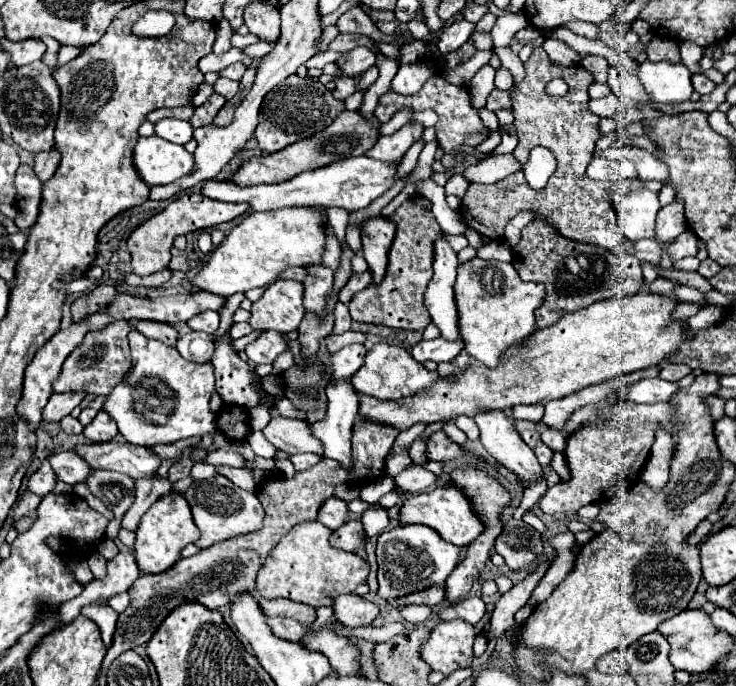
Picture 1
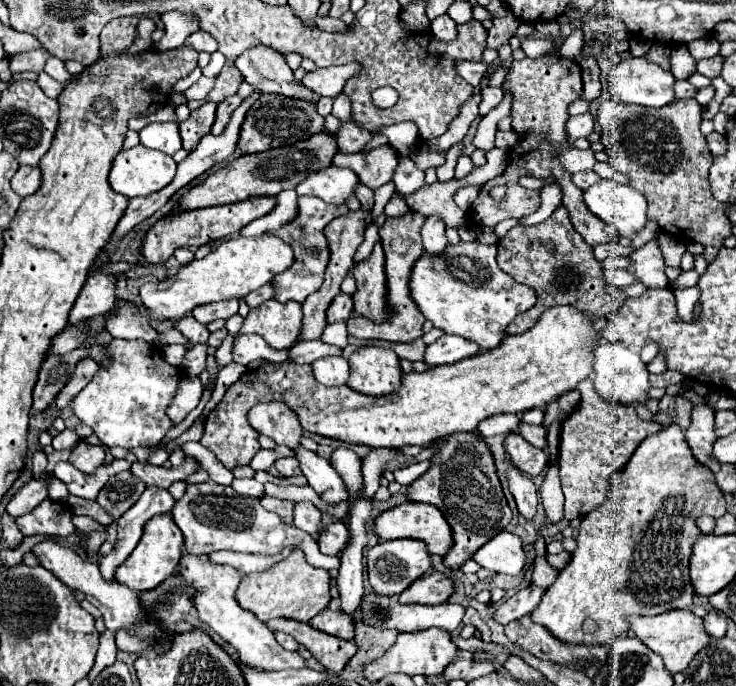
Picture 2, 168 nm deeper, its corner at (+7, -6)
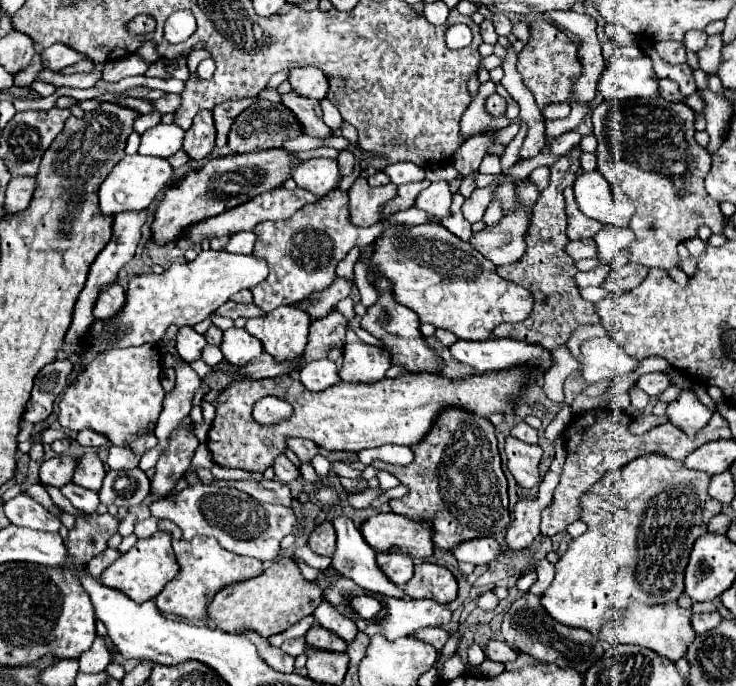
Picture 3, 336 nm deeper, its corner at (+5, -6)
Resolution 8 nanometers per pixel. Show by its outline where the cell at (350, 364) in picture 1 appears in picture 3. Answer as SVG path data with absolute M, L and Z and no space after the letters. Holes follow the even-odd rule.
M328 358L314 360L314 362L306 364L306 366L300 370L300 382L302 382L310 392L326 390L326 388L334 386L336 382L340 382L336 364L334 364L332 360L328 360Z

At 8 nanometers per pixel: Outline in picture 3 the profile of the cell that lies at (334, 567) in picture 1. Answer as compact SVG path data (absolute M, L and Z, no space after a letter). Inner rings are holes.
M280 558L272 562L260 576L220 590L206 608L210 620L208 626L228 634L252 630L260 636L272 636L288 630L292 624L310 616L320 602L322 590L304 580L300 568L292 562L292 558Z

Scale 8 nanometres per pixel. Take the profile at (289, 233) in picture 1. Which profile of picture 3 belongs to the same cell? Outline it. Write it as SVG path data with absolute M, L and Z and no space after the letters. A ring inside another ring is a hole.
M206 250L196 256L194 262L174 262L162 274L138 274L132 276L126 290L126 306L110 320L94 320L94 326L86 332L80 344L64 344L66 358L80 354L102 354L110 348L128 348L142 344L158 344L168 326L194 326L208 318L218 306L230 300L232 294L260 284L268 274L268 264L252 254L228 254Z

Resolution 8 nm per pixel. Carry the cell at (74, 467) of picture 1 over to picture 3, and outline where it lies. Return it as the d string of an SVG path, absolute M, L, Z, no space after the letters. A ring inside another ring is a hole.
M70 482L70 484L62 486L60 492L62 492L70 502L72 502L74 508L82 510L84 514L94 514L94 512L98 510L100 500L98 500L98 494L92 492L92 490L86 490L86 488L76 486L74 482Z

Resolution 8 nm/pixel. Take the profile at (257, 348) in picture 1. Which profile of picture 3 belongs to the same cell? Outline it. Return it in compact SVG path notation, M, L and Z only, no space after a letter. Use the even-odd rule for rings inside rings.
M228 328L222 336L220 350L224 354L224 360L236 366L244 366L246 362L264 352L262 344L254 336L250 336L244 328Z

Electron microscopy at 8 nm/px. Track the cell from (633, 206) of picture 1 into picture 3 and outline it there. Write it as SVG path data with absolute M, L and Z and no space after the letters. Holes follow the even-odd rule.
M582 172L574 182L574 196L580 212L592 220L602 224L614 224L626 228L630 216L634 214L634 206L626 196L612 190L612 186L594 172Z

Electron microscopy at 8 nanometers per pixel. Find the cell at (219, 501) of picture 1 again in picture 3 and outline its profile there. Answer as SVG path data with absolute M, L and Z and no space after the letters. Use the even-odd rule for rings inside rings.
M190 486L176 496L160 498L150 504L150 512L158 520L172 520L186 540L198 536L212 536L222 548L240 556L252 556L262 562L274 560L280 554L280 540L294 532L298 520L292 508L278 504L262 504L238 490L224 490L216 486Z

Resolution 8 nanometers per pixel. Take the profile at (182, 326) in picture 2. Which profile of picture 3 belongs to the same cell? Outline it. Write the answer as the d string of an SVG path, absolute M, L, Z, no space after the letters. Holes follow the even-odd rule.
M184 326L176 334L176 352L184 362L194 362L200 358L202 348L206 346L206 340L202 334L194 332L192 328Z

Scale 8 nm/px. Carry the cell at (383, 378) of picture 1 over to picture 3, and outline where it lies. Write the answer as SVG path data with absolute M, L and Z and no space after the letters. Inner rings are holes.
M360 340L344 344L342 356L344 364L340 378L344 382L378 382L390 368L390 356L386 350Z

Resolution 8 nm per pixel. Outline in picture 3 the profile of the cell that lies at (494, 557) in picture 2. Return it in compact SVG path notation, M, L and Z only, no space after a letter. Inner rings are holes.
M492 536L462 542L462 544L454 546L454 550L450 550L450 552L456 560L470 562L470 564L490 564L492 560L502 556L502 550Z

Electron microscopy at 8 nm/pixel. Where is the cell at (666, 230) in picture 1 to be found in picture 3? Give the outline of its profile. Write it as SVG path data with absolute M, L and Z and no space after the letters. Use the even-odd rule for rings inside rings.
M628 262L626 266L622 266L620 270L614 270L608 274L606 282L602 284L602 288L606 288L608 294L622 294L622 292L628 292L628 290L634 290L648 274L648 268L646 266L640 266L640 264L632 264Z

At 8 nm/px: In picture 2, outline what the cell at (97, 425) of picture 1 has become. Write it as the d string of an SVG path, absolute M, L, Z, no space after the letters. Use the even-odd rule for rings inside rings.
M80 440L70 456L70 462L84 472L94 472L100 464L104 464L104 446L102 444L88 444Z

